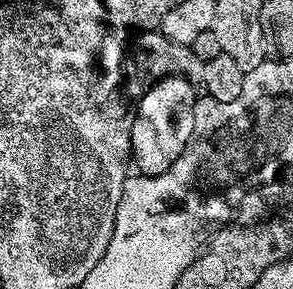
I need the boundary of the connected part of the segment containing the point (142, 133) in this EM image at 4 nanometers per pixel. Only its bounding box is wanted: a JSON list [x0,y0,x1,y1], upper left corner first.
[130,75,198,175]

